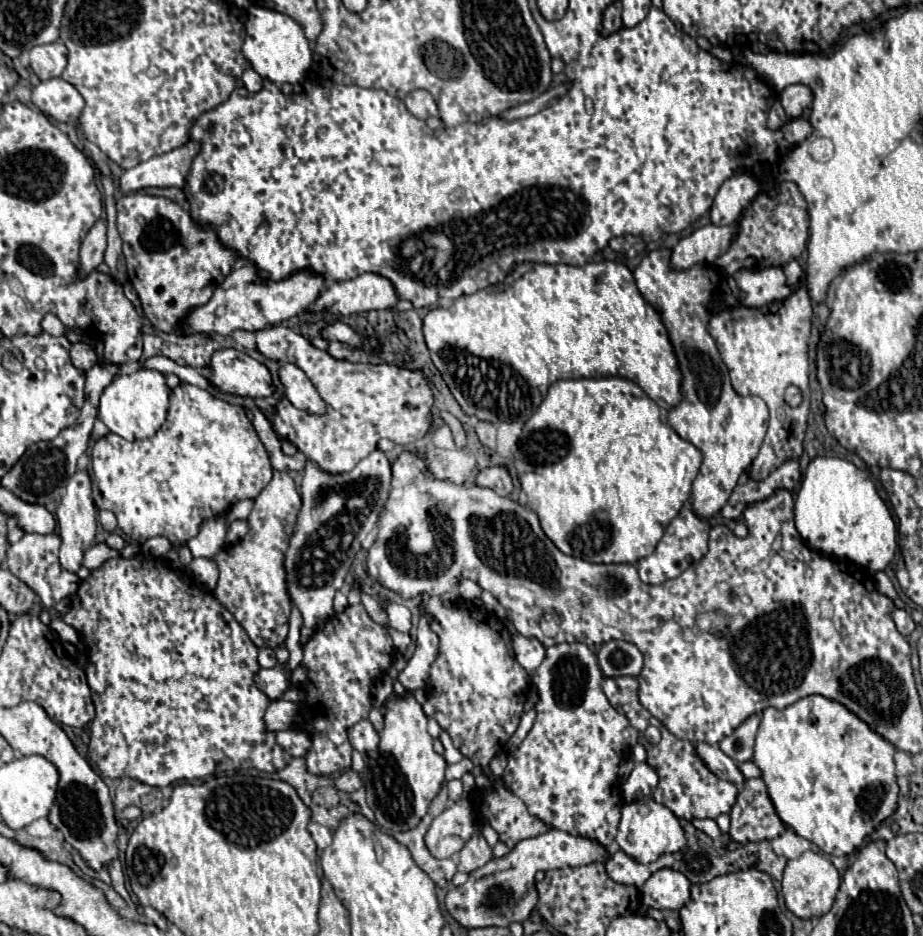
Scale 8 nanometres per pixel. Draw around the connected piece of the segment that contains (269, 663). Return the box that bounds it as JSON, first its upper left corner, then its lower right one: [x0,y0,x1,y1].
[259,647,277,667]

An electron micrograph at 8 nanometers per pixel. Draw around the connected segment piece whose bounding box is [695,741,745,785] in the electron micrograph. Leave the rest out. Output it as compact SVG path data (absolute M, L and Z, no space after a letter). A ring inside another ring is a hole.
M705 741L695 743L695 753L709 767L709 771L715 773L719 779L727 779L735 785L741 785L745 781L739 767L735 765L735 761L731 757L727 757L717 745L709 745Z

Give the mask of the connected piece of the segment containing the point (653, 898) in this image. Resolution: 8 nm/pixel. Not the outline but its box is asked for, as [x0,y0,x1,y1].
[641,869,689,911]

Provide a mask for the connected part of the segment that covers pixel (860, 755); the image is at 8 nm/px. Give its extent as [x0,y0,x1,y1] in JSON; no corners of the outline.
[753,695,899,857]

